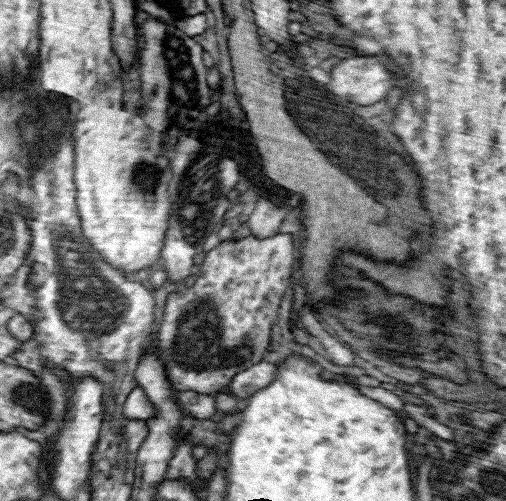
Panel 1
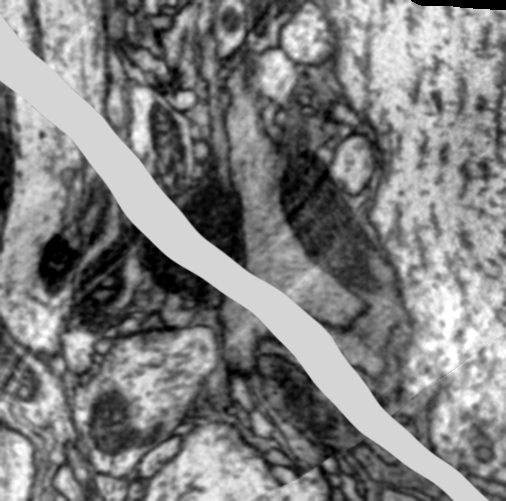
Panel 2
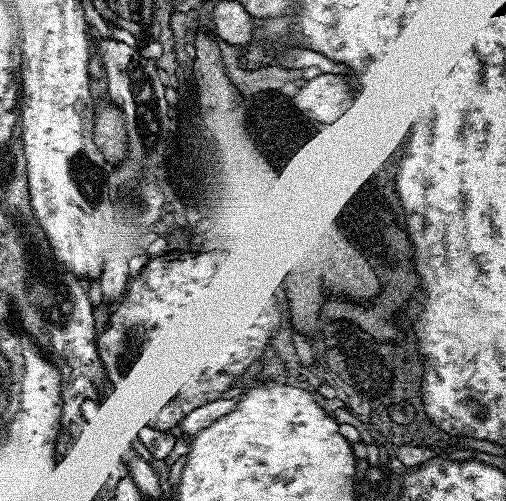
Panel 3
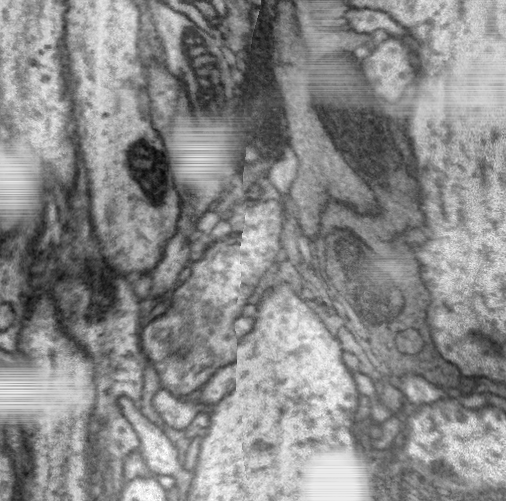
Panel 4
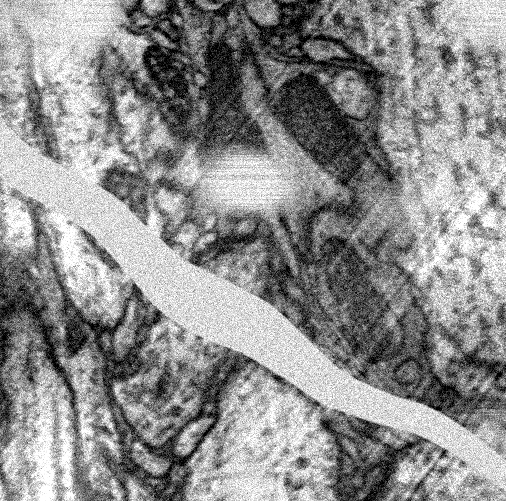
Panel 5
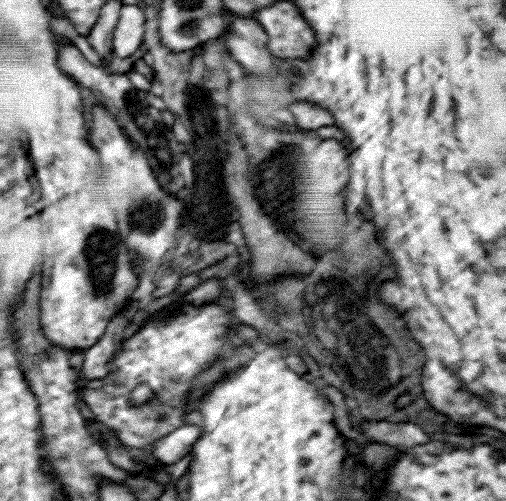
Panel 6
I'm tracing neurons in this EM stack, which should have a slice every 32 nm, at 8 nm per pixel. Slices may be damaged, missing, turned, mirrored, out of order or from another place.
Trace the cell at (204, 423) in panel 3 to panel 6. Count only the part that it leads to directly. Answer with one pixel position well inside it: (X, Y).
(169, 451)

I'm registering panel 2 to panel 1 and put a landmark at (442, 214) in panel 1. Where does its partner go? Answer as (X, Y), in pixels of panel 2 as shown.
(428, 319)

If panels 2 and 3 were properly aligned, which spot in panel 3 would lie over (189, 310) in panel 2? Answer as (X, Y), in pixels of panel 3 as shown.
(208, 233)

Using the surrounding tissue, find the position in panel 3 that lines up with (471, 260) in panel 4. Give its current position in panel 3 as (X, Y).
(462, 324)

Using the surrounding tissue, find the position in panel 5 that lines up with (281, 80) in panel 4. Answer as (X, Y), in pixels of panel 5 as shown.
(253, 113)

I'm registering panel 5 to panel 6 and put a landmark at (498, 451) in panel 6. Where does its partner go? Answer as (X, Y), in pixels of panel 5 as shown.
(502, 426)

